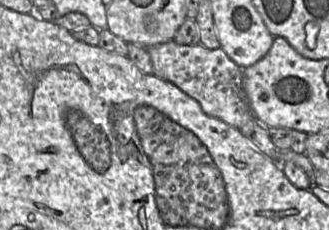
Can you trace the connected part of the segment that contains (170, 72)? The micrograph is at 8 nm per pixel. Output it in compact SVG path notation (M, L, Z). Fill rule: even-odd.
M171 40L147 49L152 62L152 74L176 85L195 99L207 115L238 129L255 118L243 89L242 68L221 47L208 49L200 43L184 45Z

